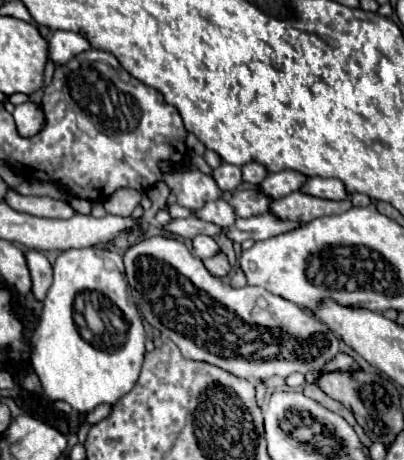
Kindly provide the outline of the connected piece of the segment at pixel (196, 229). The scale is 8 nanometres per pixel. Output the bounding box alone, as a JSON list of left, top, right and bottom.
[164,217,220,239]

